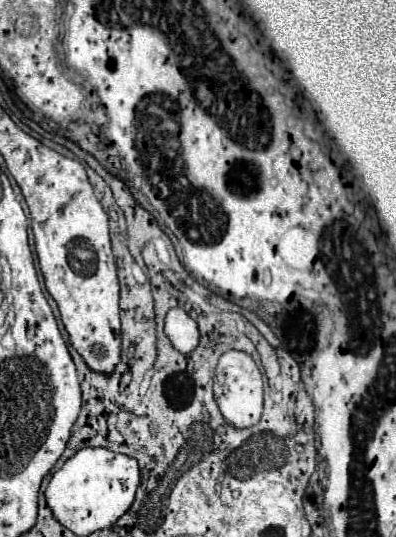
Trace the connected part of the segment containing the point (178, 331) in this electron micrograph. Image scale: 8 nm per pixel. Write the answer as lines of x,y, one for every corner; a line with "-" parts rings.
174,307
166,315
166,335
170,337
172,345
180,353
190,353
198,345
198,327
196,321
180,307

